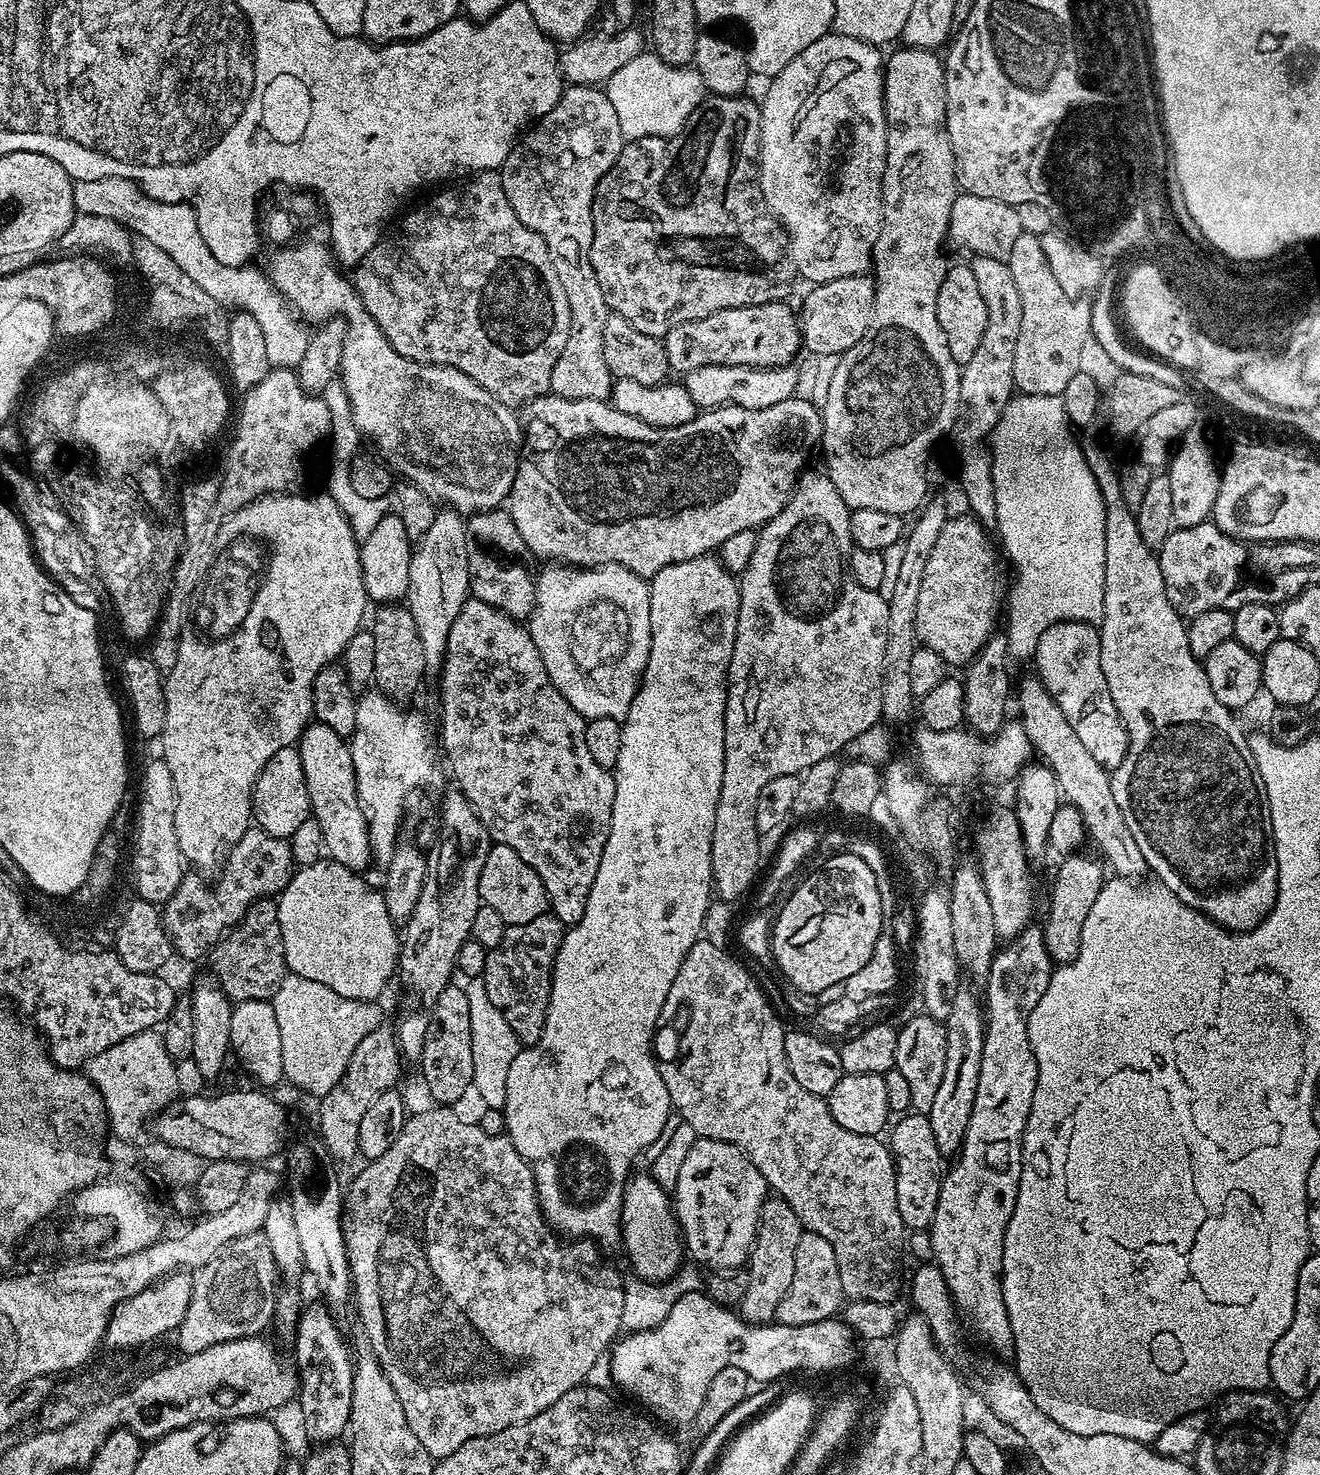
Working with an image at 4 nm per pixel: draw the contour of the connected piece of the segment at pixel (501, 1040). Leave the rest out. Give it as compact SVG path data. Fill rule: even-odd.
M469 979L466 991L470 998L470 1042L474 1050L472 1088L480 1095L484 1108L503 1108L506 1102L506 1073L510 1070L510 1062L514 1062L516 1057L518 1041L514 1030L510 1030L510 1022L502 1018L502 1010L490 1002L483 979Z

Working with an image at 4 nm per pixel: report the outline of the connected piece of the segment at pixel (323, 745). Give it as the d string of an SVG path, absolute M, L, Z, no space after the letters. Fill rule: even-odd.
M309 723L299 738L298 747L302 758L302 770L306 774L311 816L322 826L324 851L331 859L352 872L363 873L368 863L373 863L372 843L368 833L368 819L360 805L352 749L345 737L334 734L330 726Z

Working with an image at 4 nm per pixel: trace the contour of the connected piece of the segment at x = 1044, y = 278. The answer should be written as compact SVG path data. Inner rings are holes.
M1022 234L1014 242L1006 261L1022 297L1022 331L1014 350L1014 385L1024 394L1060 396L1066 390L1066 382L1081 371L1080 359L1092 335L1091 310L1087 303L1079 304L1079 299L1062 290L1046 260L1040 236L1028 235Z

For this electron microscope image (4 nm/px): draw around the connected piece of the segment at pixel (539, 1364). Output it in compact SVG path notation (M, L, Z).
M431 1107L413 1116L411 1113L398 1138L394 1138L394 1146L390 1146L382 1158L367 1161L365 1168L353 1178L352 1185L347 1185L343 1197L343 1228L352 1273L354 1310L360 1314L367 1347L378 1358L386 1378L390 1378L390 1386L394 1386L394 1394L398 1394L398 1402L402 1402L414 1438L426 1446L433 1458L439 1458L454 1454L454 1450L458 1450L462 1442L470 1442L470 1438L494 1434L506 1430L506 1426L534 1418L534 1414L562 1398L566 1390L585 1383L591 1377L592 1367L605 1355L616 1331L621 1331L626 1280L616 1273L614 1265L600 1257L601 1249L593 1241L576 1238L569 1242L557 1235L540 1209L532 1165L514 1150L507 1135L486 1134L479 1123L463 1120L451 1107Z

